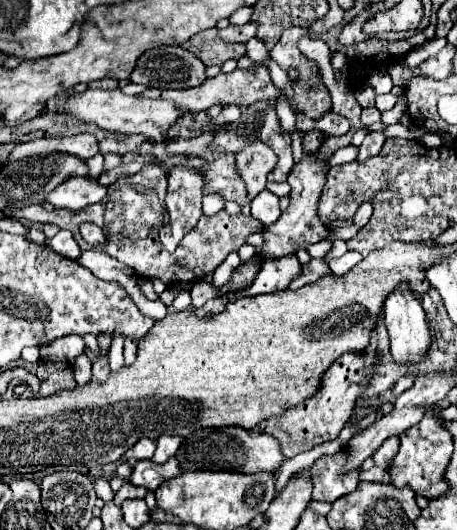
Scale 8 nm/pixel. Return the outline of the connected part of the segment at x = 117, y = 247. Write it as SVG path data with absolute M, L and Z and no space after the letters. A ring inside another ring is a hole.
M149 162L149 166L141 170L141 174L135 174L123 180L119 178L113 186L109 186L107 198L103 202L71 214L63 210L65 214L63 228L69 228L69 232L73 234L81 250L101 250L111 258L133 268L137 276L149 278L149 280L159 278L165 284L177 284L177 282L189 284L189 282L201 280L205 274L213 272L227 258L229 252L239 248L239 244L243 244L249 234L263 230L263 224L253 216L245 216L245 214L231 216L225 210L221 210L215 216L203 216L195 226L195 230L189 232L179 242L177 250L167 252L159 242L159 228L167 222L167 212L163 208L165 194L167 194L167 176L161 170L161 166L157 166L155 162ZM81 222L97 224L109 236L109 242L105 246L87 244L79 234Z

